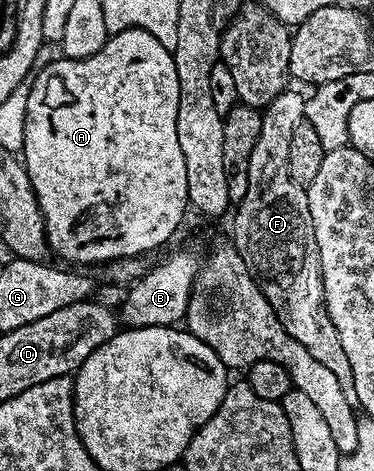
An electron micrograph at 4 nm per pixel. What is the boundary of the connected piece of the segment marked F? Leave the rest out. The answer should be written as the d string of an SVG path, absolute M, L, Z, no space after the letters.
M285 90L262 109L262 130L254 142L254 150L250 150L250 170L246 194L235 205L236 217L232 220L232 236L230 242L242 254L242 262L250 270L256 285L266 294L266 302L274 310L278 322L294 338L294 342L302 342L314 362L322 362L338 378L338 386L342 386L342 394L346 394L346 402L358 405L358 394L354 390L354 374L350 370L350 358L346 358L346 350L342 350L342 338L338 338L338 330L334 330L334 322L330 322L330 314L324 305L324 283L322 282L322 266L318 254L318 242L314 238L314 226L310 218L308 193L301 185L292 181L288 172L290 162L290 134L294 134L294 126L305 119L303 92Z

